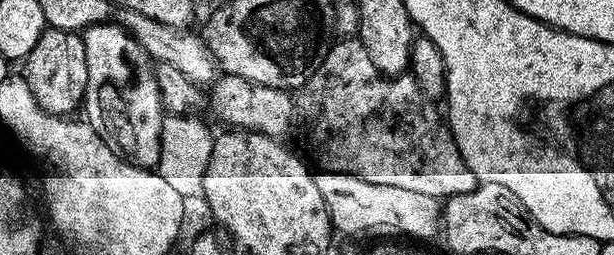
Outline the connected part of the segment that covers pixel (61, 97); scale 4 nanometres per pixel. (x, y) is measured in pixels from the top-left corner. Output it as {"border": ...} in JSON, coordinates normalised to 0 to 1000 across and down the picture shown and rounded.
{"border":[[[75,106],[73,129],[57,165],[57,196],[41,224],[37,239],[37,294],[47,345],[57,369],[60,396],[78,439],[88,439],[93,455],[111,459],[138,392],[138,357],[147,357],[145,278],[142,275],[142,196],[138,161],[127,129]]]}

